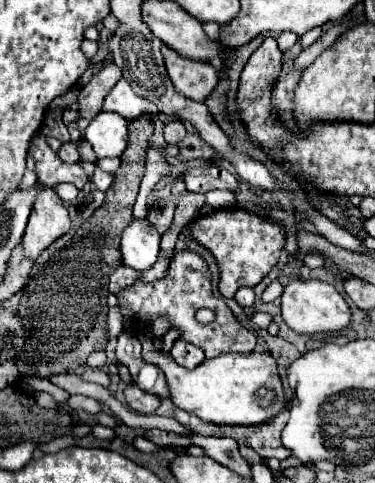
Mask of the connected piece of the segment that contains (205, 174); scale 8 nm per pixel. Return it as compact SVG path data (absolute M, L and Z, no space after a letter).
M214 165L192 169L190 175L186 175L188 191L196 191L196 193L208 193L212 189L234 191L236 185L238 185L238 179L230 171L218 169Z

